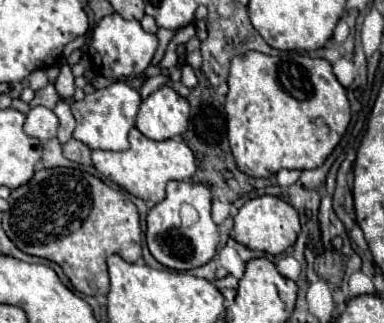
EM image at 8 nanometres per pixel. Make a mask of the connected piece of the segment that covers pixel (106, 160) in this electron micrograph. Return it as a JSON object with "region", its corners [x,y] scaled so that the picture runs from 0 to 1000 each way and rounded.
{"region":[[[354,393],[339,406],[339,461],[313,474],[240,467],[240,498],[245,498],[245,517],[271,548],[281,548],[286,560],[328,585],[339,604],[365,610],[375,622],[401,622],[401,628],[417,628],[427,616],[438,560],[495,554],[510,529],[505,474],[471,424],[432,430],[432,437],[396,437],[375,424]]]}

